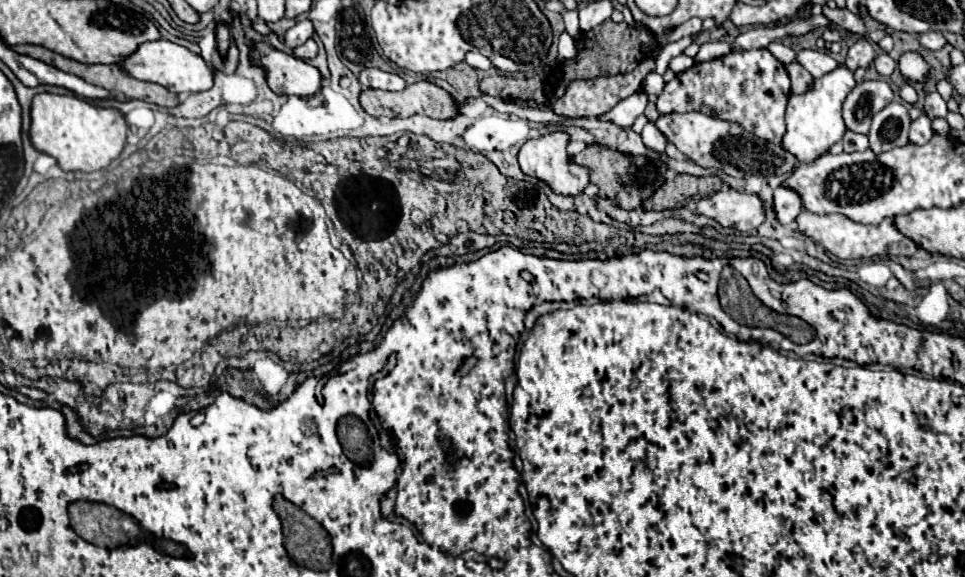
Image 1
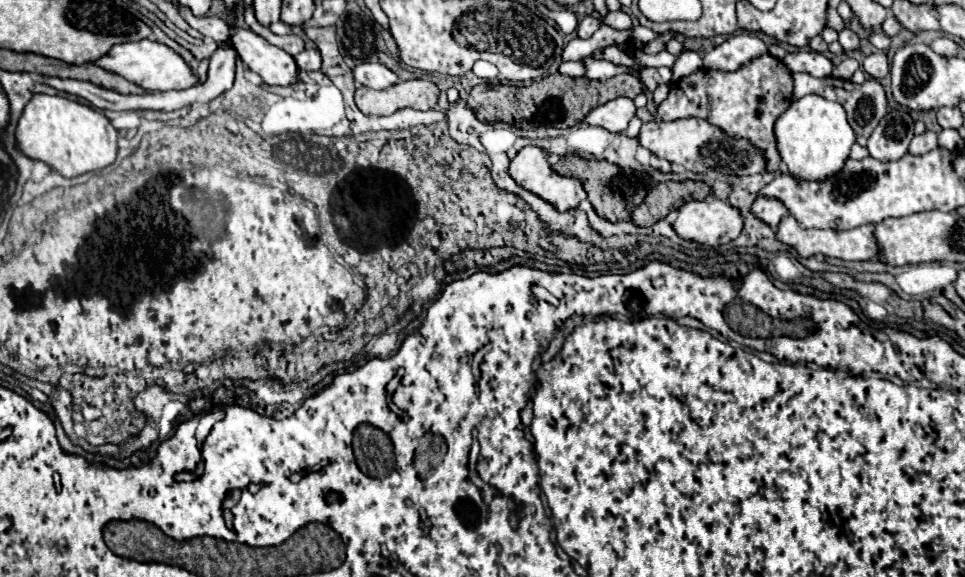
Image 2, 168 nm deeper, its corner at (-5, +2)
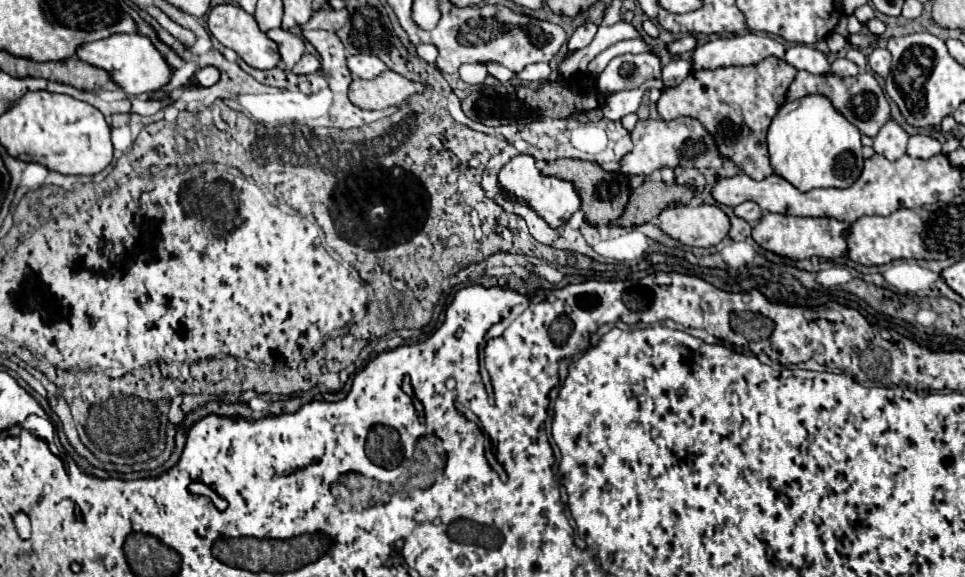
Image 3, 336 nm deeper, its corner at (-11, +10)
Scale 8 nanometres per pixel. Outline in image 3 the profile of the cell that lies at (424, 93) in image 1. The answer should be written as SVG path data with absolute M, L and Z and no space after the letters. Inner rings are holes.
M386 70L374 80L352 80L348 88L348 98L354 106L362 110L384 110L396 104L402 104L414 94L424 92L422 82L410 82L408 78Z

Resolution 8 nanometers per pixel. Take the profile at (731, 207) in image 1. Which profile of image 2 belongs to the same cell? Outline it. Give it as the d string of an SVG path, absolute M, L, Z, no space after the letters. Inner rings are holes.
M692 200L678 210L674 230L686 238L706 246L720 246L734 238L744 228L744 218L728 200Z

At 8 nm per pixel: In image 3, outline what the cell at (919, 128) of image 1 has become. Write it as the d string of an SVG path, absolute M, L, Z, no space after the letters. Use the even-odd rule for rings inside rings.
M916 134L908 142L908 156L920 158L920 160L928 160L940 152L942 152L942 144L936 138L926 134Z

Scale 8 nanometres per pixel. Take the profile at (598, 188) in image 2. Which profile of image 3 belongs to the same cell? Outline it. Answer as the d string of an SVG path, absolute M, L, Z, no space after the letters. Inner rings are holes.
M562 158L562 160L548 162L540 172L544 176L558 176L560 180L570 180L574 184L574 188L578 188L578 196L582 196L580 208L584 210L588 224L612 224L614 220L618 220L622 216L628 196L632 192L630 178L624 178L622 174L616 174L616 172L606 172L594 162Z

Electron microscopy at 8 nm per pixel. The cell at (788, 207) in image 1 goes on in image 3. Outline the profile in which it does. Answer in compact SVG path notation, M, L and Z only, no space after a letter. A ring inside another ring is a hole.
M746 202L746 204L736 206L736 208L734 208L734 214L736 214L738 218L746 220L750 226L754 226L754 224L760 220L762 210L760 210L760 208L758 208L758 204L754 204L754 202Z

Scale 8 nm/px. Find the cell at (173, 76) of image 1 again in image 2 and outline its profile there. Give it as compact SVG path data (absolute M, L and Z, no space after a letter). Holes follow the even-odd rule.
M140 40L140 42L128 42L128 44L116 44L106 56L96 60L98 66L124 76L126 80L146 88L148 92L166 92L166 90L184 90L198 82L198 76L190 68L190 64L176 54L172 48L168 48L162 42L156 40Z

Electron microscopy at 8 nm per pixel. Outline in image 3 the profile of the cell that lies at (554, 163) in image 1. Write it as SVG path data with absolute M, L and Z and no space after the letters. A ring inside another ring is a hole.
M526 154L514 156L500 172L498 172L498 188L510 196L510 200L518 200L520 204L526 204L538 212L550 224L550 228L560 228L578 208L580 208L580 196L574 190L572 182L552 178L552 176L542 176L536 170L536 160Z

